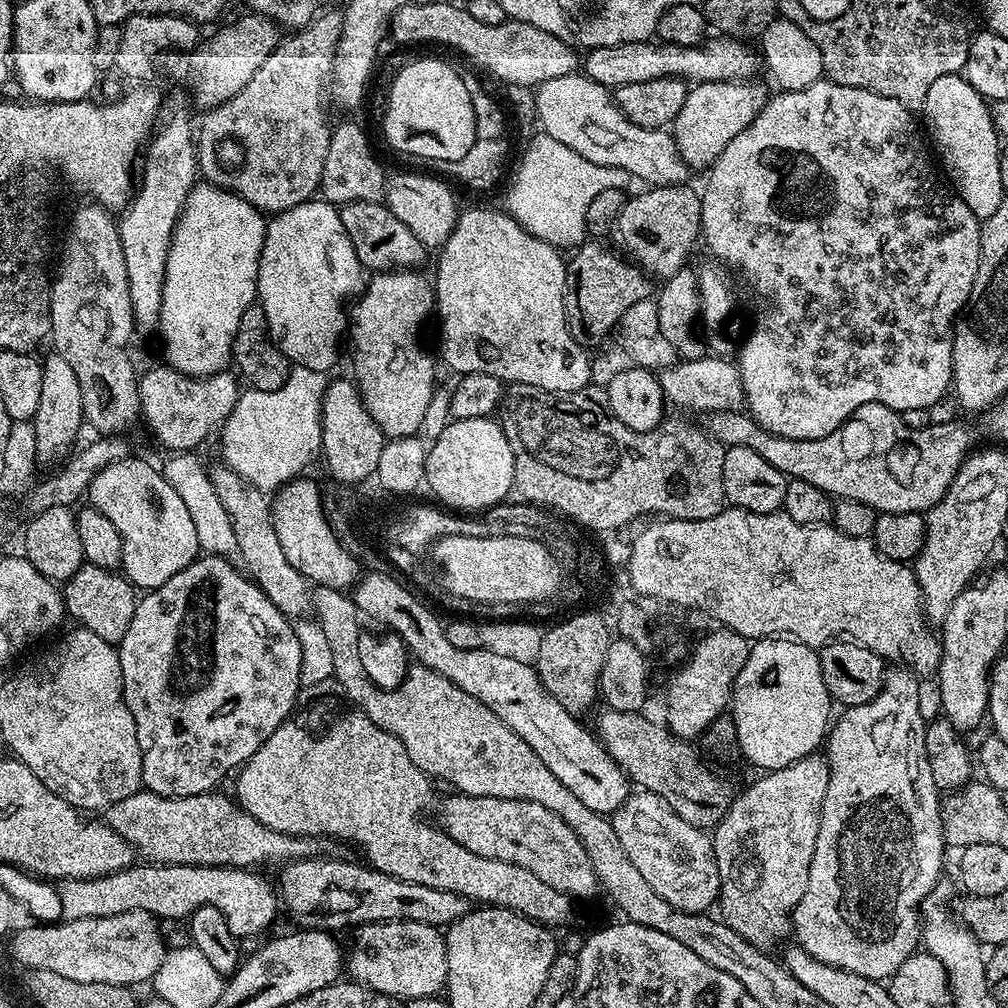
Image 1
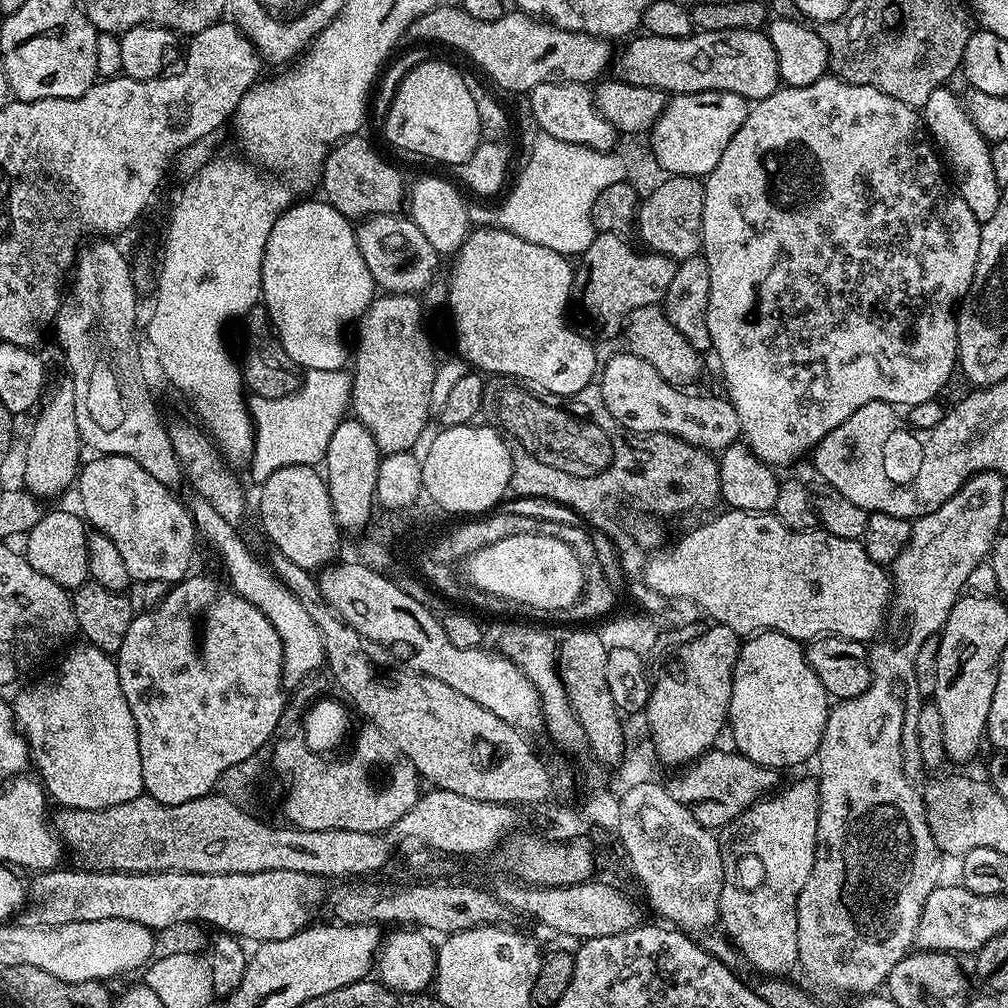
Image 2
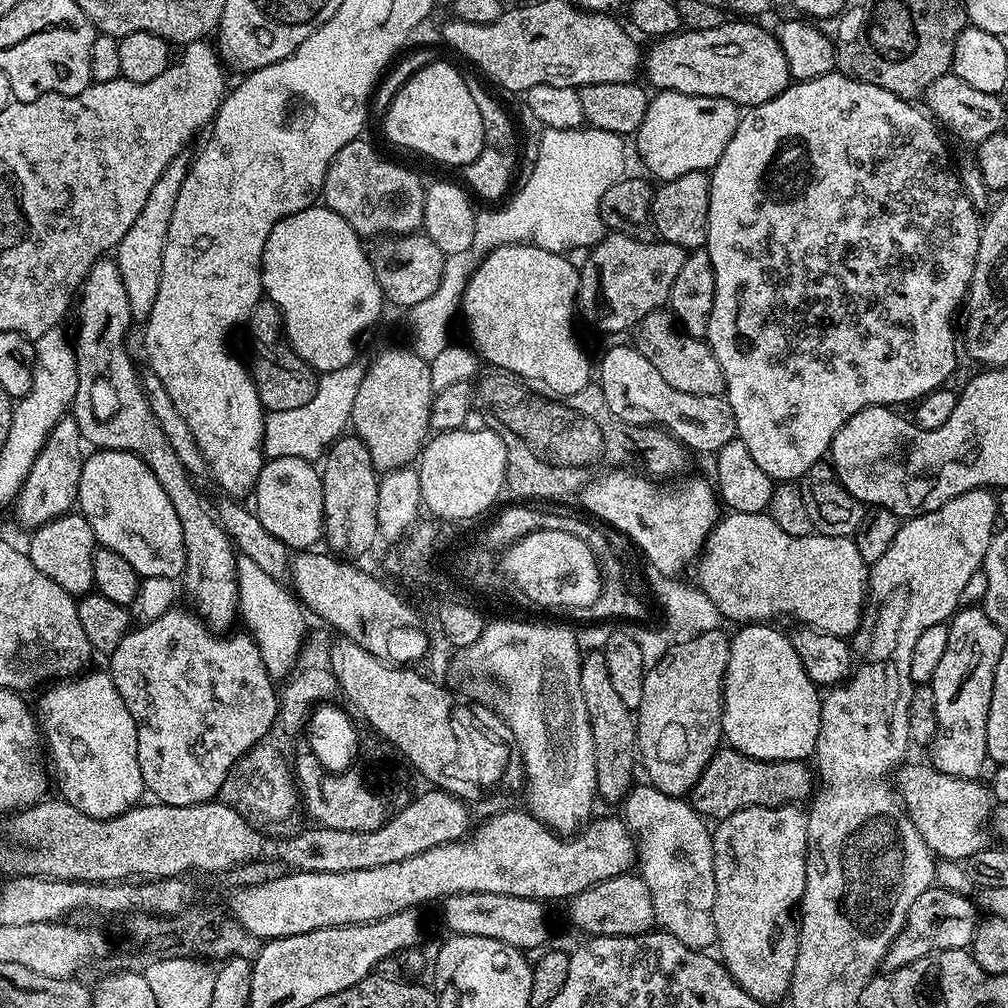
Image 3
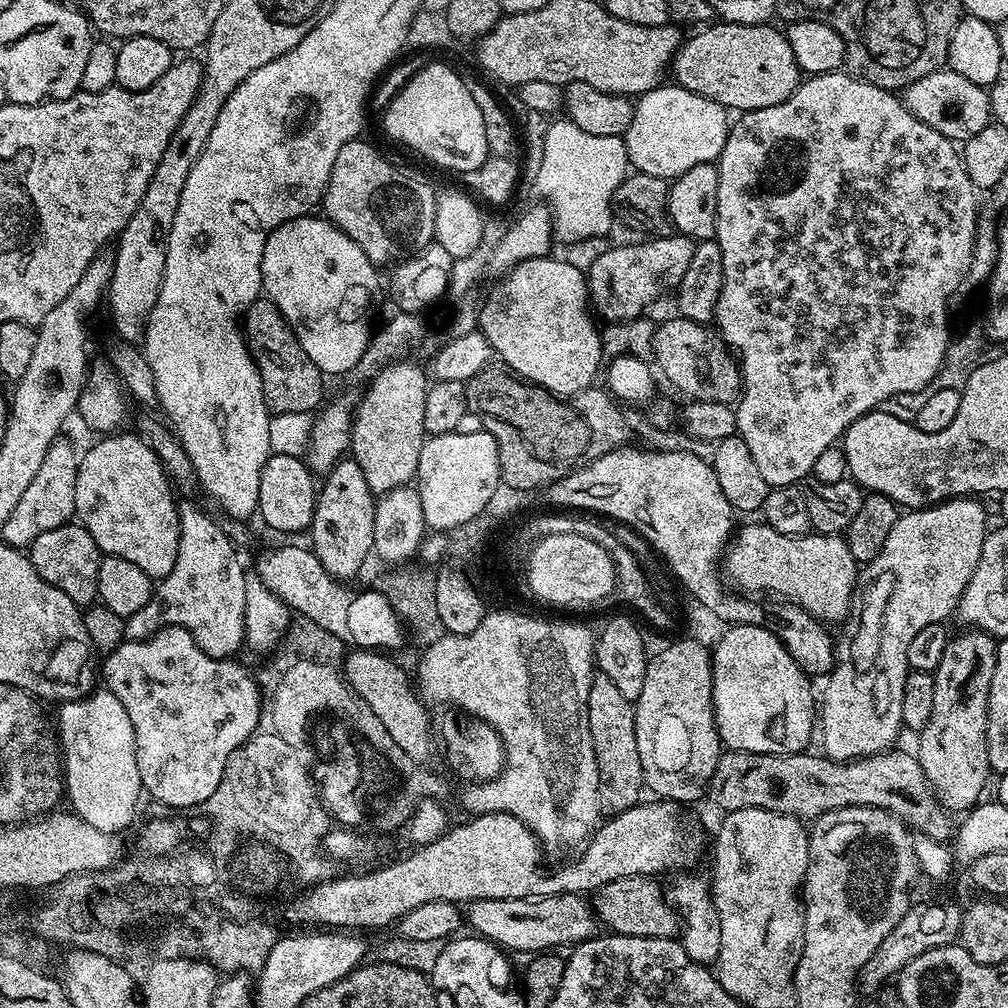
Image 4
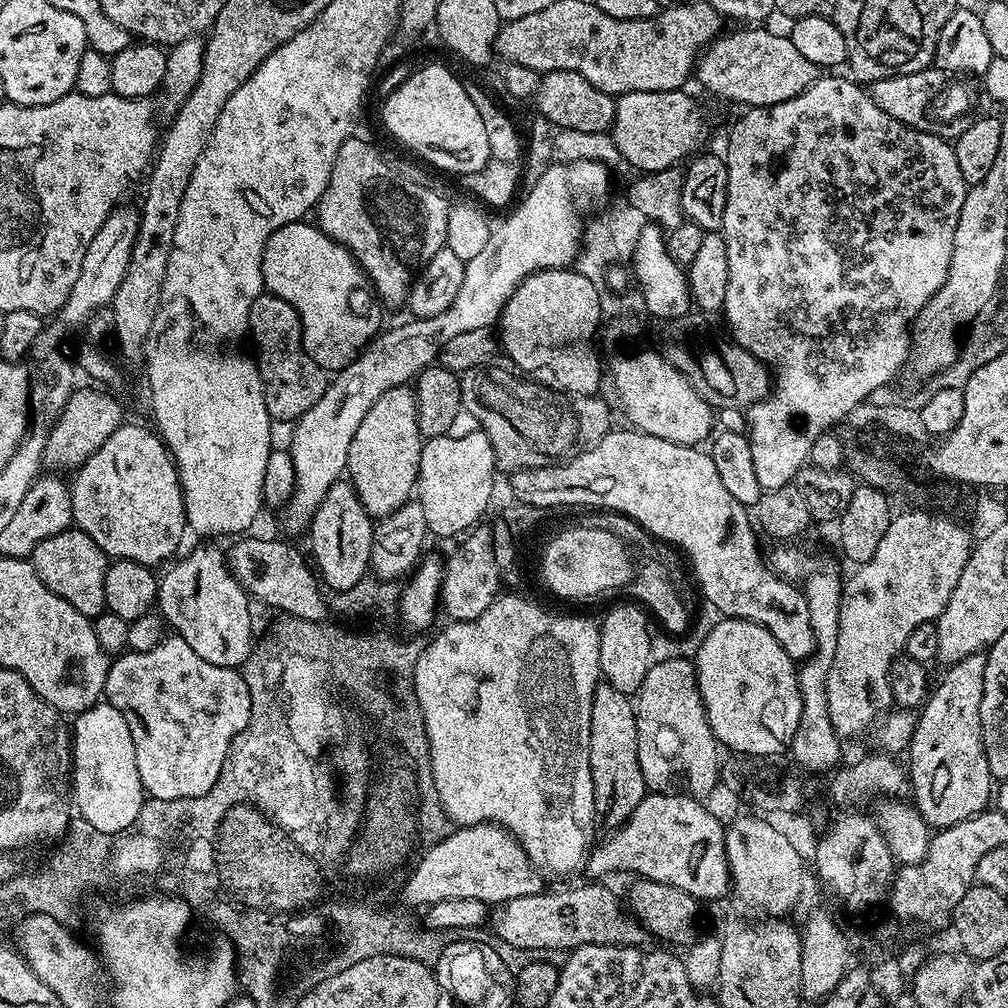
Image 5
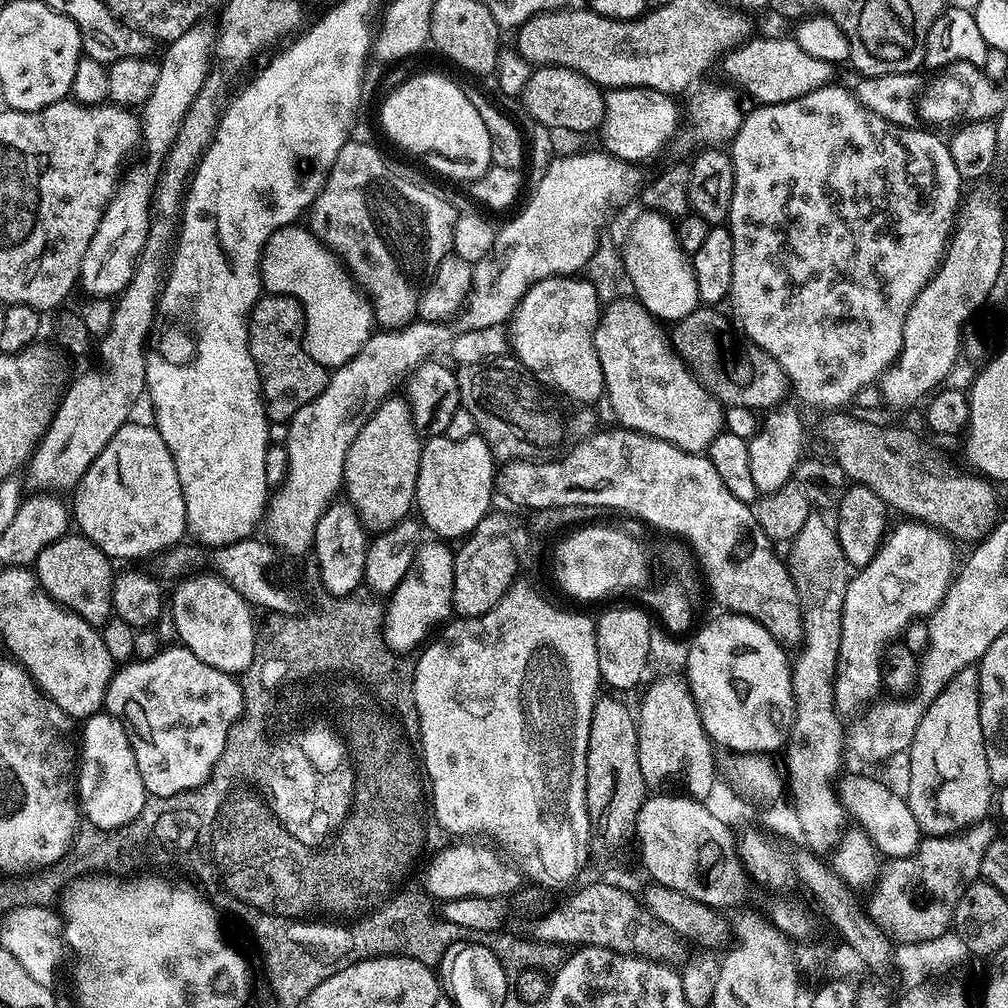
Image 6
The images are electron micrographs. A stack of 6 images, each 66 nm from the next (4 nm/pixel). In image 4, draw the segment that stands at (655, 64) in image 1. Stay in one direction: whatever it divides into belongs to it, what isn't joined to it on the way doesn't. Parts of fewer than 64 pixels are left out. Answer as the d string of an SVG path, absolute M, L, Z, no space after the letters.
M716 22L700 30L697 36L683 41L680 51L676 53L670 65L670 72L674 75L675 83L681 88L690 90L699 96L710 98L718 102L723 108L735 110L743 114L753 112L766 106L778 106L778 102L786 102L795 94L802 83L802 73L798 62L794 58L794 50L790 50L790 42L783 31L766 24L730 24Z

